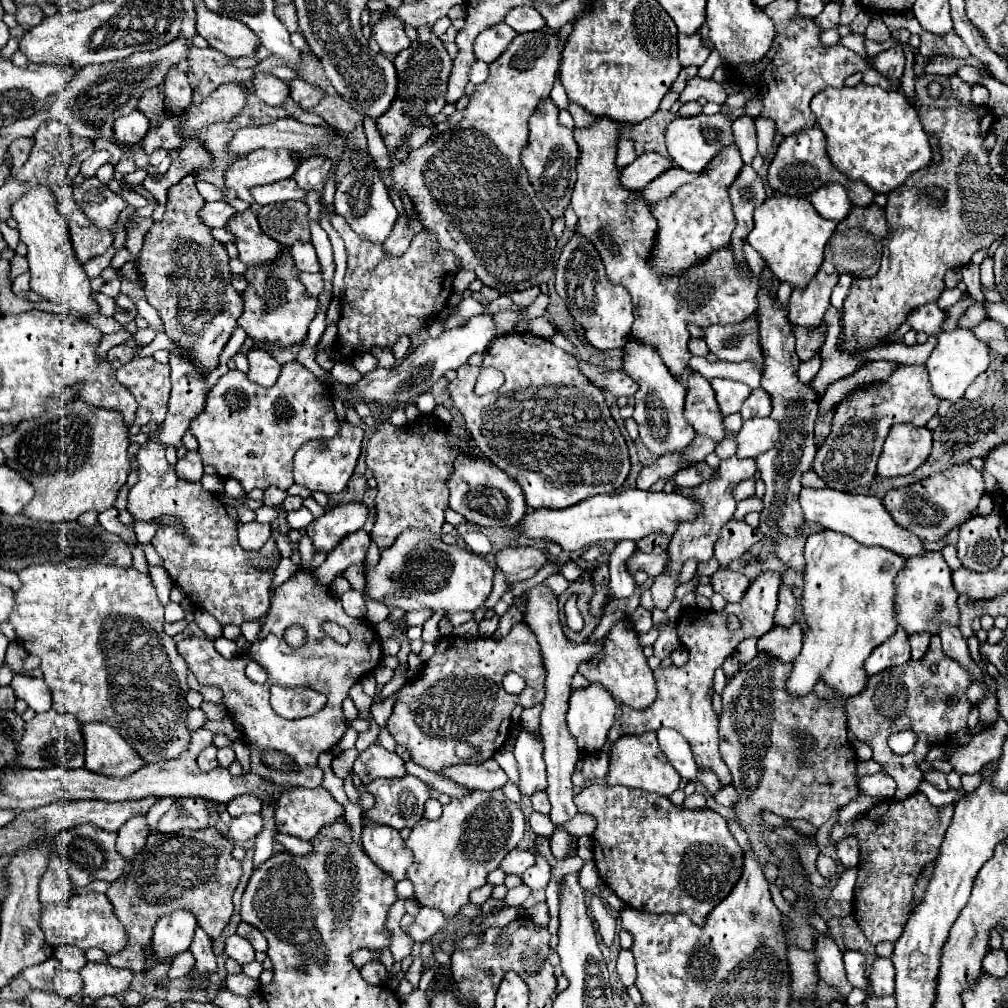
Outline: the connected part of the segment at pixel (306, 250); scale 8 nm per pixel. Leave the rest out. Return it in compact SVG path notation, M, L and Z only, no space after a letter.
M296 242L290 246L290 252L296 268L300 268L302 272L320 272L320 262L312 242Z

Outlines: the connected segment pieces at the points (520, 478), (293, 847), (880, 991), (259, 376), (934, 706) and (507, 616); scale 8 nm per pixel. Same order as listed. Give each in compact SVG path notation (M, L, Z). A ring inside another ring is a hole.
M508 332L500 334L492 342L490 350L484 352L482 368L486 366L492 366L504 374L504 384L496 392L476 396L474 384L478 380L480 368L464 364L456 370L456 380L448 384L448 394L454 408L458 408L464 416L466 430L472 434L480 452L520 484L526 506L534 510L562 510L590 496L616 492L622 486L630 470L626 442L614 418L610 416L602 390L598 390L580 374L576 360L568 352L530 332Z
M276 832L276 840L286 848L286 852L292 852L292 854L308 854L312 851L312 846L308 842L282 832Z
M876 958L870 966L870 986L876 996L894 994L894 968L890 958Z
M254 348L252 352L248 352L248 364L250 364L250 370L246 374L248 380L260 386L276 384L280 376L280 364L266 350Z
M932 636L930 646L926 654L920 660L908 660L902 666L894 666L888 670L882 670L874 676L868 678L868 684L864 692L858 696L850 696L846 706L848 706L848 730L864 744L868 744L874 752L874 760L882 764L884 772L892 776L898 784L896 788L896 800L904 800L910 794L916 792L920 784L920 768L918 762L934 748L942 746L948 742L956 732L966 728L966 718L972 708L972 702L966 698L966 688L972 684L970 672L960 666L960 662L952 660L942 652L940 636ZM930 664L938 666L938 672L942 672L942 680L934 680L930 672ZM946 696L956 696L958 704L946 706L944 698ZM904 730L914 730L918 734L918 744L916 748L906 754L894 754L888 746L888 738L896 732Z
M510 606L510 608L504 612L504 616L502 616L502 620L500 620L500 624L498 624L498 630L494 632L494 638L496 638L496 640L504 638L516 622L522 622L522 612L520 612L516 606Z

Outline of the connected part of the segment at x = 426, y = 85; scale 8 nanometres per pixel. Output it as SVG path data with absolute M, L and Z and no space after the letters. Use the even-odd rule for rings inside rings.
M418 26L418 38L404 48L394 66L398 72L398 92L392 106L376 120L376 128L390 152L418 150L428 142L434 132L434 114L440 114L446 106L446 86L452 74L452 56L446 52L442 40L432 32L432 26Z

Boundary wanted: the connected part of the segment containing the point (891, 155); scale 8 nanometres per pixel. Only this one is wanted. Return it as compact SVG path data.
M858 84L854 88L826 88L812 98L812 112L820 130L826 134L826 152L840 174L850 180L862 180L874 192L888 194L900 188L910 174L932 162L932 148L928 134L922 130L916 110L898 90L884 90L880 86Z

